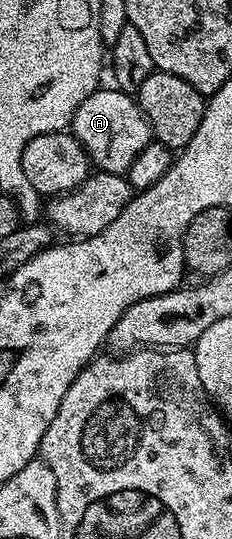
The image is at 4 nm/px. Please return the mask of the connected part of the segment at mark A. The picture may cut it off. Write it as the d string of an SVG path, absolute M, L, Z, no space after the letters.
M98 89L91 93L91 97L87 97L79 109L75 109L71 133L88 153L90 164L97 171L116 175L125 175L135 157L139 157L139 153L143 153L143 149L151 142L149 122L141 112L140 102L130 92L116 89Z

